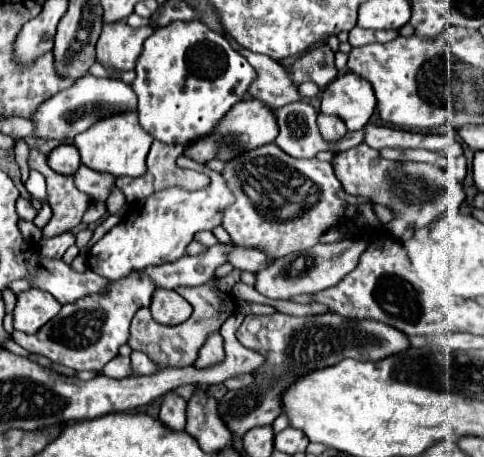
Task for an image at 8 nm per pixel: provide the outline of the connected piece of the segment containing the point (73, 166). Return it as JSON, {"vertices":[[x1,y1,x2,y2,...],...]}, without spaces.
{"vertices":[[61,144,47,154,47,164,57,174,69,176,77,172,77,168,81,166,81,158,79,158,79,152,73,148,73,144]]}

